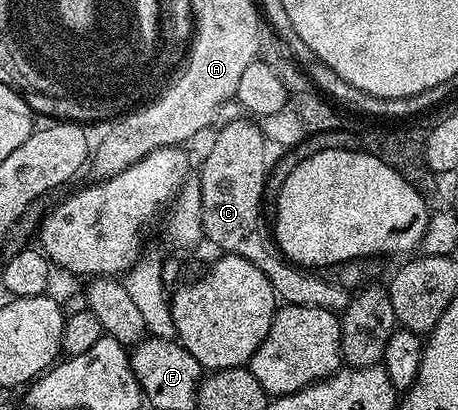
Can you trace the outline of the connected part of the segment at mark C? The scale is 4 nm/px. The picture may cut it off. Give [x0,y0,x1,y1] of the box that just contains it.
[202,119,351,314]

